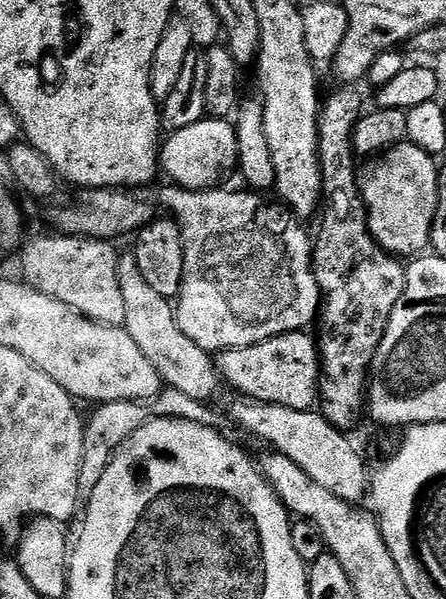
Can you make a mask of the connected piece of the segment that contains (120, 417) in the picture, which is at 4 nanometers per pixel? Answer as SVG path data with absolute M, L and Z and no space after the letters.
M163 389L157 398L153 399L149 405L140 402L104 402L97 407L98 410L85 423L85 441L82 447L83 463L90 462L95 468L101 468L110 461L114 451L121 446L124 440L128 440L145 422L150 421L152 415L156 418L186 418L189 422L195 422L201 426L207 426L219 432L230 432L235 429L233 418L229 413L217 414L213 410L213 405L197 402L192 396L184 396L184 392Z

